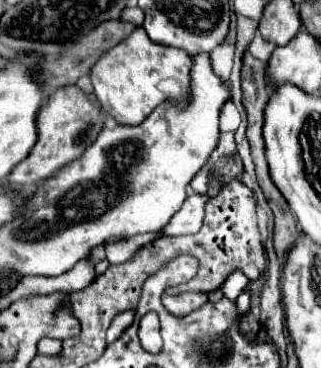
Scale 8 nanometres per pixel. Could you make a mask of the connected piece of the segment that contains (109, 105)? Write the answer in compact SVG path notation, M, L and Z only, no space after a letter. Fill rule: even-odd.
M137 27L131 37L123 39L117 47L111 47L91 67L91 83L97 101L117 123L137 127L149 113L163 101L185 107L189 103L189 71L193 59L187 51L153 43L143 27Z

